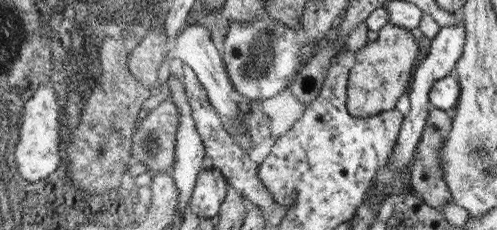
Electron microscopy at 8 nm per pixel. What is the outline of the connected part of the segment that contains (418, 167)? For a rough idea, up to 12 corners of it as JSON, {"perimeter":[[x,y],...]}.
{"perimeter":[[430,109],[410,185],[442,213],[452,199],[442,169],[450,117]]}

